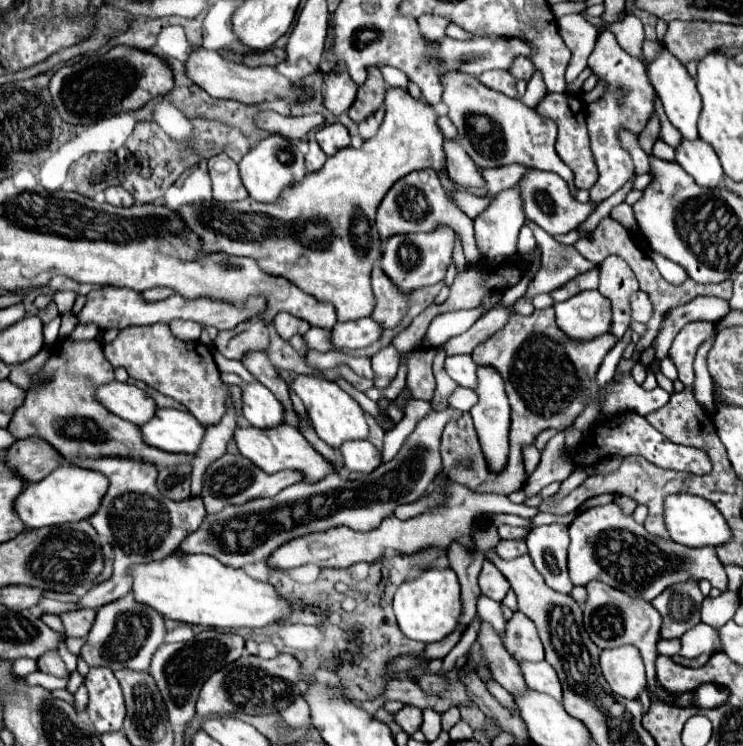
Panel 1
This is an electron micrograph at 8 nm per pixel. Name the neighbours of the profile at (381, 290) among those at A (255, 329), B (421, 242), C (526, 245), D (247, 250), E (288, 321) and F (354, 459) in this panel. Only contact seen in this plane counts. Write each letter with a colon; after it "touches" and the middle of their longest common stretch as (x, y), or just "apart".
A: apart
B: touches (390, 280)
C: apart
D: touches (372, 289)
E: apart
F: apart

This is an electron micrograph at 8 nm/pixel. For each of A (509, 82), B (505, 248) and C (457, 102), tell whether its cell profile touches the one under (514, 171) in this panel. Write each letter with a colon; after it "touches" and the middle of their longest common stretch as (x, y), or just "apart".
A: apart
B: touches (504, 190)
C: touches (506, 165)

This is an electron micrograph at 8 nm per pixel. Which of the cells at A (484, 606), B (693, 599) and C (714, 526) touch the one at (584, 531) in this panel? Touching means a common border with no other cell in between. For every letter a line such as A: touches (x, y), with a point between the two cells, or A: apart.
A: apart
B: touches (674, 585)
C: touches (689, 546)

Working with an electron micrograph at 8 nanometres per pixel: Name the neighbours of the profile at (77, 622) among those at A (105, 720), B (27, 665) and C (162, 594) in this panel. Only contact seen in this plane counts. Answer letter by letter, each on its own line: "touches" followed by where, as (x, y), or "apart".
A: apart
B: apart
C: apart

